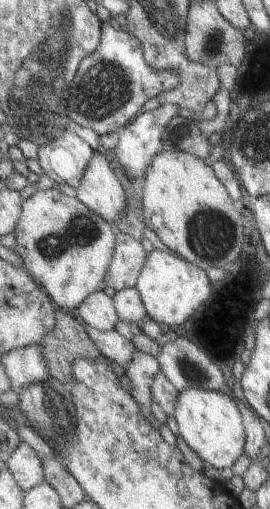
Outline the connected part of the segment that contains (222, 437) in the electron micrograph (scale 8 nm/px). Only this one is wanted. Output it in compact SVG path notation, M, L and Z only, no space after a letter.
M186 388L178 392L173 407L178 435L198 455L201 461L216 469L231 467L243 454L245 433L236 400L226 394L200 388Z

